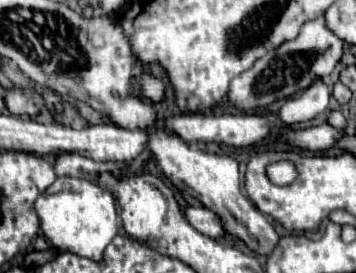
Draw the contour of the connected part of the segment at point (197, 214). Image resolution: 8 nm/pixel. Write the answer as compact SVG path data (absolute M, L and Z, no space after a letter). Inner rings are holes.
M189 206L185 210L185 218L189 218L189 224L195 230L203 232L209 238L223 238L225 236L225 228L221 224L221 218L213 210L209 210L205 206L197 206L197 208Z

